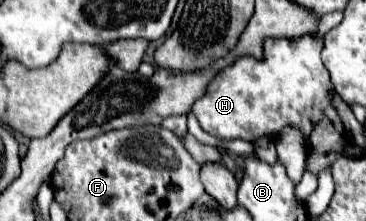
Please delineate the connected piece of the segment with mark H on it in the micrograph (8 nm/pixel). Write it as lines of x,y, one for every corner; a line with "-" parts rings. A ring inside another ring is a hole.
303,35
295,41
267,41
263,59
243,57
227,67
211,85
207,93
193,105
201,129
217,139
255,141
261,135
277,135
283,127
297,127
309,143
311,131
317,125
317,149
307,153
307,167
317,175
321,169
341,157
345,143
345,129
341,117
331,107
331,77
321,61
321,39

